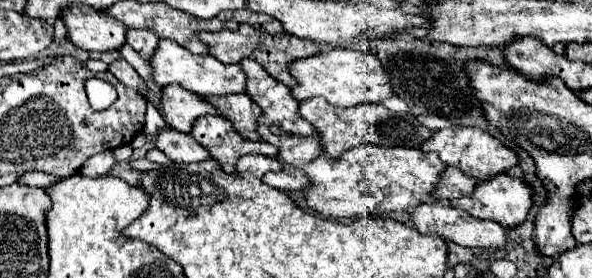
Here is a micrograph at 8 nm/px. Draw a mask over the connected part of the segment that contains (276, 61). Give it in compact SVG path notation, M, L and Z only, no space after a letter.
M239 25L237 31L217 31L217 33L199 33L199 39L209 47L209 55L213 55L215 59L219 59L221 63L239 63L245 57L255 59L273 79L281 81L287 87L297 85L297 81L289 75L287 65L289 61L295 59L303 59L309 55L315 55L321 51L321 45L309 41L309 39L299 39L295 35L269 35L269 33L261 33L257 29L253 29L251 25Z

